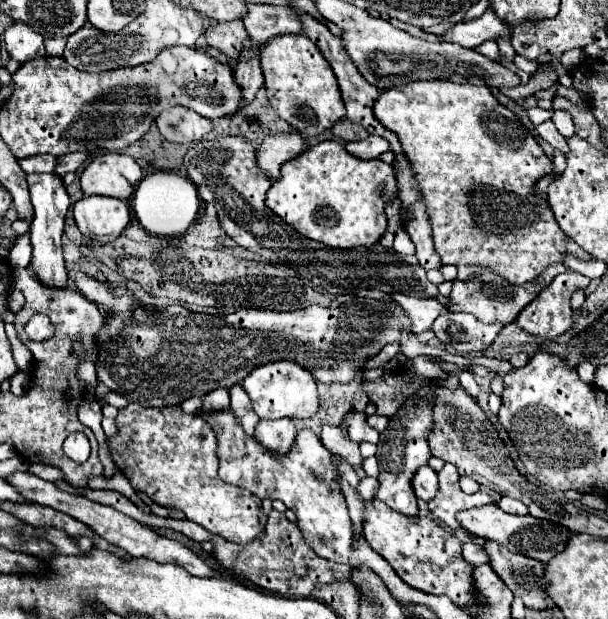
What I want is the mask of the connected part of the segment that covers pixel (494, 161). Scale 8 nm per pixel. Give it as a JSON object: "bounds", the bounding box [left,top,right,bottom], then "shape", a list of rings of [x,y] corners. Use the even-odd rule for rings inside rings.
{"bounds":[373,80,589,284],"shape":[[[451,80],[401,84],[379,94],[373,114],[387,130],[397,134],[403,154],[413,168],[415,182],[419,184],[421,202],[429,214],[435,250],[443,264],[459,268],[461,280],[489,268],[511,284],[525,284],[535,280],[549,264],[561,262],[565,252],[589,258],[581,246],[563,236],[547,200],[533,194],[535,182],[545,174],[553,174],[551,160],[543,154],[541,146],[519,118],[501,106],[485,84],[457,84]]]}

